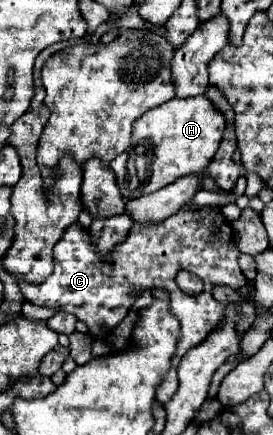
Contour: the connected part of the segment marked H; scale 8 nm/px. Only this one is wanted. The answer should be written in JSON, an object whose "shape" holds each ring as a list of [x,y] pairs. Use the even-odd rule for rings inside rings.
{"shape":[[[205,96],[173,98],[167,104],[147,110],[133,124],[131,148],[121,152],[111,168],[125,198],[139,198],[175,182],[179,176],[201,172],[213,160],[225,130],[225,118]]]}

